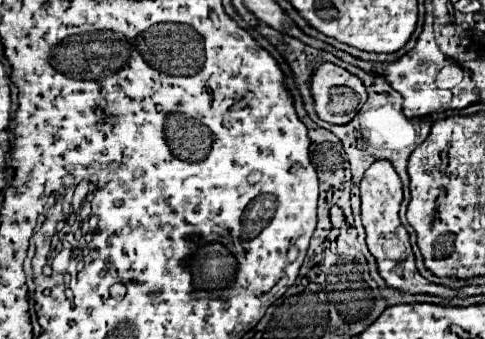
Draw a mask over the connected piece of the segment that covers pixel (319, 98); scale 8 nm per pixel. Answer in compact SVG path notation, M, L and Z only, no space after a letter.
M323 62L313 72L311 94L319 118L331 124L347 124L367 100L363 82L333 62Z

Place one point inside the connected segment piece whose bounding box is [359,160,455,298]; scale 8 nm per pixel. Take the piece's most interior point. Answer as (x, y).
(381, 194)

